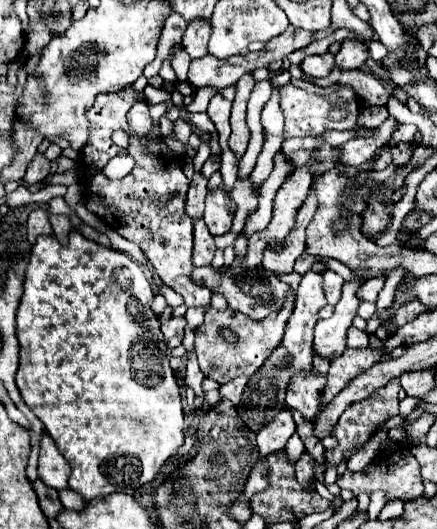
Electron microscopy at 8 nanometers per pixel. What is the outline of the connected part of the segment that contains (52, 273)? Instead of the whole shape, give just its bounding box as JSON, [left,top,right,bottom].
[16,229,184,503]

